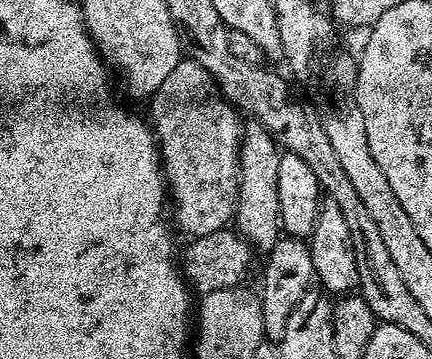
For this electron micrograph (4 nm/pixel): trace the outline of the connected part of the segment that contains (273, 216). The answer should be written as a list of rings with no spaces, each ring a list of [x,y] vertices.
[[[254,122],[239,137],[239,197],[235,203],[234,227],[255,250],[270,250],[281,236],[277,198],[277,162],[281,155],[276,137]]]

